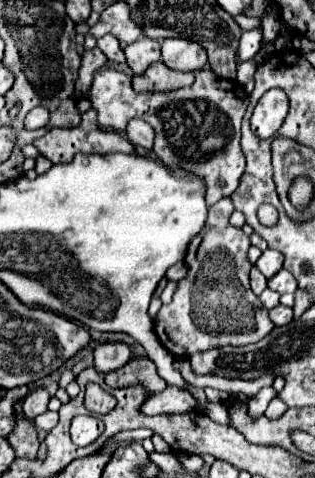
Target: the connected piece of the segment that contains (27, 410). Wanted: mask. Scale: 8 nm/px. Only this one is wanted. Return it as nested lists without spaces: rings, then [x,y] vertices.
[[[37,389],[37,391],[31,391],[21,407],[23,407],[23,413],[29,417],[29,419],[35,419],[37,415],[45,413],[47,411],[47,403],[49,403],[49,391],[47,389]]]

